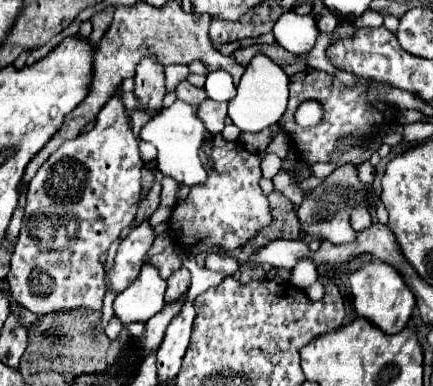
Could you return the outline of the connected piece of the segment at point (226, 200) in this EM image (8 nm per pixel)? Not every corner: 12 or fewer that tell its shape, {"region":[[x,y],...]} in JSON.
{"region":[[213,136],[215,168],[167,218],[187,254],[231,252],[271,222],[261,158]]}

